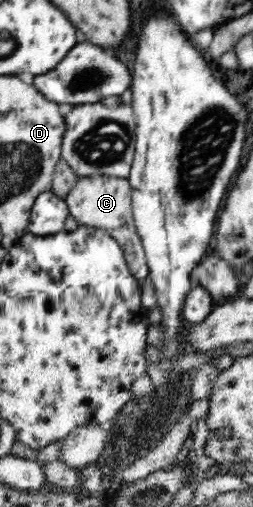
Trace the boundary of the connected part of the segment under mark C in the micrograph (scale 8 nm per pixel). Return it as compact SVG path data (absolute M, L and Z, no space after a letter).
M112 176L80 177L65 202L78 224L105 230L114 240L118 241L134 278L147 276L145 254L131 211L132 188L128 179Z

